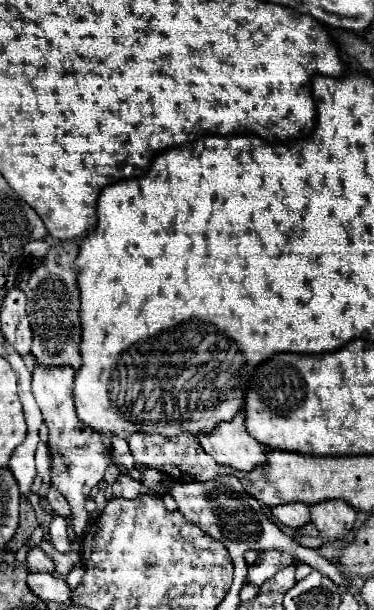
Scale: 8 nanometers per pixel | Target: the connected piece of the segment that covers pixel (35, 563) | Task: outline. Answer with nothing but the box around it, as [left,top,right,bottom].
[27,550,55,572]

